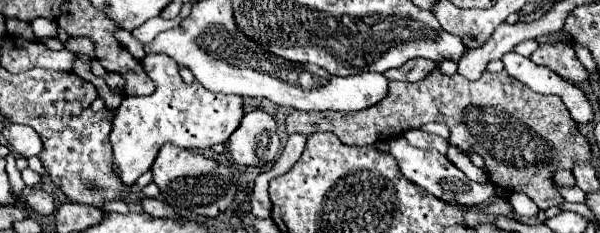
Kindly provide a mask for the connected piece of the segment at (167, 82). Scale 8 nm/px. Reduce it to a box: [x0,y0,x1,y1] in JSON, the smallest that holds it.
[109,54,243,186]

